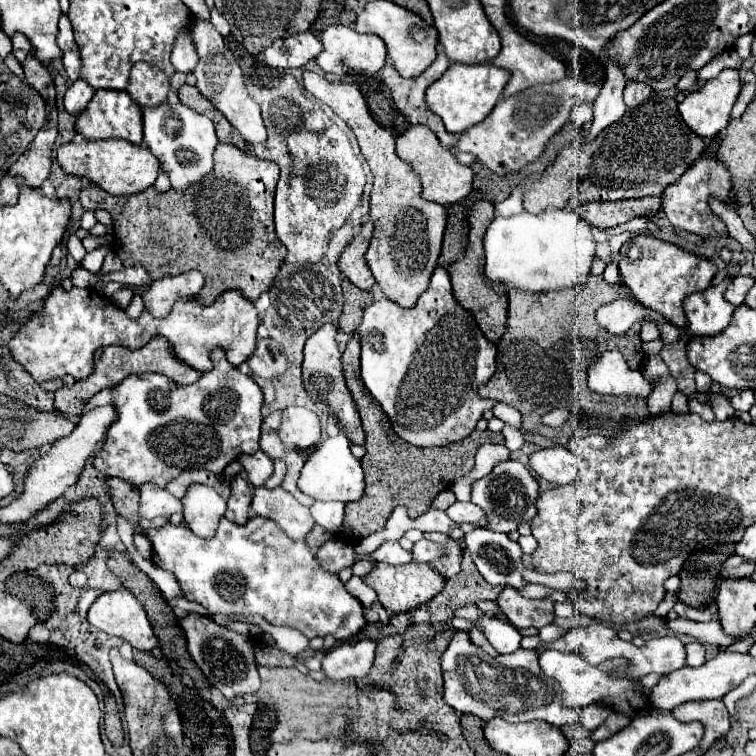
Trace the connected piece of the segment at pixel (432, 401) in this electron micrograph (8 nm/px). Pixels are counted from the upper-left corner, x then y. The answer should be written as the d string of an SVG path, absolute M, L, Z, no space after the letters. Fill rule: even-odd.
M445 268L433 270L429 288L419 296L413 308L401 308L393 300L383 298L373 302L357 328L361 340L361 378L373 398L387 412L393 430L413 446L441 446L469 436L485 410L491 410L495 402L483 400L477 394L481 384L495 372L495 344L491 344L479 330L475 318L455 300L451 292L451 280Z

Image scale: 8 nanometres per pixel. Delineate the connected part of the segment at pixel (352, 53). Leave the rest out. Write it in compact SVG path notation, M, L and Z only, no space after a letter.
M329 26L327 30L321 32L321 44L323 50L315 58L317 64L321 66L323 72L329 74L365 74L365 76L375 76L387 60L387 50L385 44L379 36L375 34L359 34L349 26Z

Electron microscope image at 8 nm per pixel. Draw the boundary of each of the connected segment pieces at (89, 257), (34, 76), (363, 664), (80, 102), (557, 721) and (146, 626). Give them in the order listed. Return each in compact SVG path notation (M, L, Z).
M93 250L89 254L85 254L85 258L81 260L81 266L87 268L89 272L99 272L101 266L103 266L103 256L105 256L105 250Z
M31 52L25 62L23 62L23 70L25 70L25 78L31 86L35 86L37 90L43 90L49 82L51 82L51 76L47 74L45 66L35 58L35 54Z
M359 640L355 644L341 644L325 654L323 672L331 680L347 680L367 676L375 658L375 642Z
M75 80L65 92L65 110L69 114L81 112L81 108L85 108L89 104L93 94L95 94L95 90L87 84L87 80Z
M457 632L449 642L449 648L441 656L441 668L445 676L443 698L453 710L461 714L475 714L485 722L501 716L509 722L543 720L555 728L577 724L579 712L561 704L561 694L555 682L551 682L541 672L537 656L539 654L533 650L519 648L513 654L491 658L487 656L487 652L469 642L467 632Z
M115 590L115 592L101 594L101 596L93 602L93 606L89 608L87 620L89 620L95 628L99 628L99 630L103 630L103 632L107 632L107 634L111 634L111 636L119 636L119 638L127 640L127 642L129 642L133 648L137 648L137 650L151 652L153 648L157 648L157 636L155 636L153 626L151 626L147 614L145 614L145 608L141 606L141 602L139 602L129 590Z

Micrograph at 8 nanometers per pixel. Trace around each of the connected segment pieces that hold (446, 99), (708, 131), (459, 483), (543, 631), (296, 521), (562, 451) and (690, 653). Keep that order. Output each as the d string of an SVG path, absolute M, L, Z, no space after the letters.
M489 62L475 64L475 66L451 64L447 68L447 72L427 88L425 100L427 100L429 110L435 112L437 116L441 116L445 130L451 134L457 134L457 132L469 130L471 126L479 124L481 120L485 120L491 114L491 108L499 102L501 92L507 82L509 82L509 72L505 72L503 68L497 68Z
M725 68L717 78L705 82L705 86L697 92L691 92L683 98L683 102L677 106L679 108L679 114L681 118L685 120L685 124L697 132L697 136L701 136L703 140L713 140L719 132L723 132L729 124L729 114L731 114L731 108L733 104L737 102L737 96L739 96L739 90L741 90L741 82L739 82L739 72L737 70L729 70Z
M461 476L453 482L451 490L455 492L457 500L467 500L467 496L471 496L471 490L473 490L473 484L475 480L469 480L469 476Z
M551 622L551 624L543 626L543 628L539 628L539 640L541 640L543 644L551 644L551 642L563 638L565 632L567 632L565 628L561 628L561 626L557 626L557 624Z
M257 488L251 508L269 520L273 520L289 538L307 540L307 534L313 530L315 520L307 506L303 506L291 492L283 488Z
M543 448L531 454L531 468L551 484L571 484L577 478L573 468L573 454L569 448Z
M691 642L691 644L685 648L685 652L687 652L685 666L697 668L697 666L701 666L701 664L705 662L705 648L703 648L703 644L699 644L699 642Z

